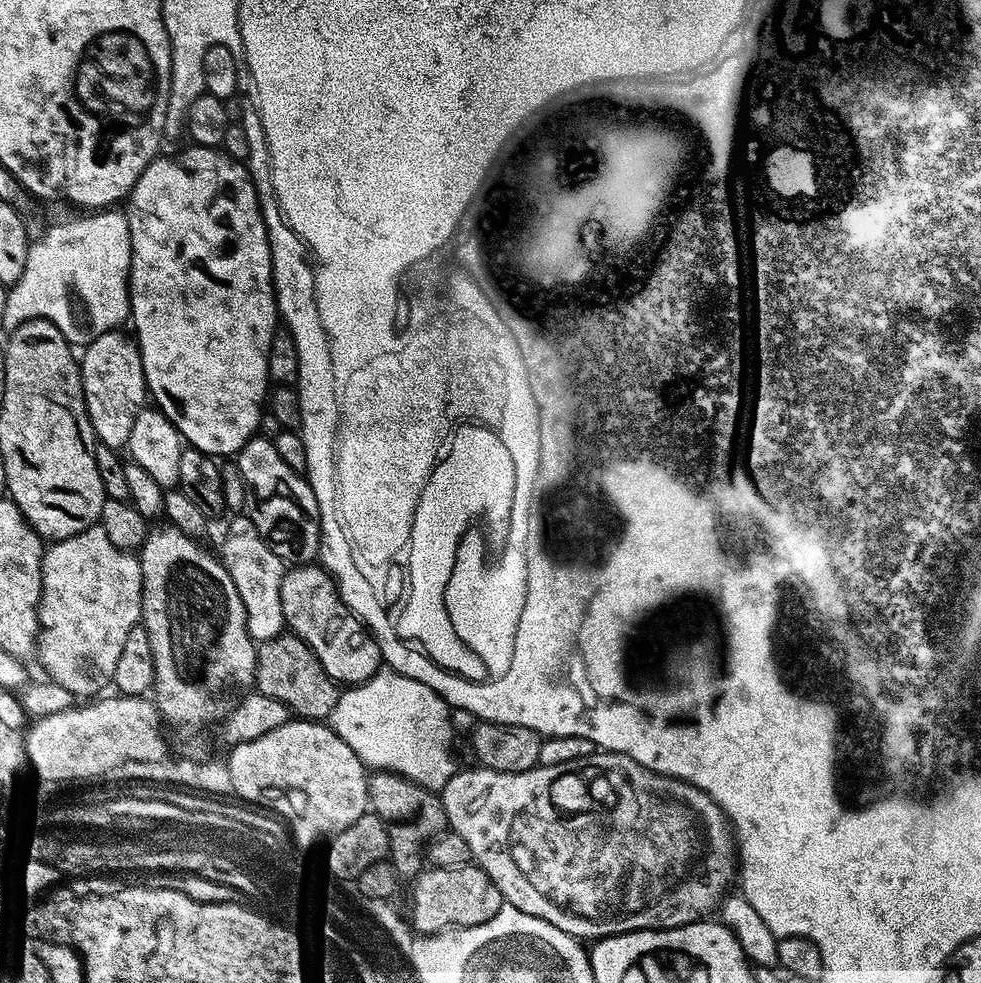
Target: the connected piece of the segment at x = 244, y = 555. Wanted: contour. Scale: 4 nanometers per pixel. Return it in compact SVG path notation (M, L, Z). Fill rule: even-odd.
M236 514L231 519L228 533L224 536L224 545L218 551L219 559L234 582L234 590L238 590L238 598L242 598L250 638L257 642L273 640L286 628L282 614L282 578L286 565L278 558L278 554L274 554L274 550L270 550L248 515Z

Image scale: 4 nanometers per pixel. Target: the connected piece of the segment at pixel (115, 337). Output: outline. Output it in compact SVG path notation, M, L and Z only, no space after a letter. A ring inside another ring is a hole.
M123 331L97 333L85 345L80 358L81 376L83 378L84 401L87 404L87 414L91 420L91 428L96 434L97 441L117 450L123 449L130 438L134 418L147 401L147 384L145 382L144 367L142 366L140 350L131 335L122 334Z

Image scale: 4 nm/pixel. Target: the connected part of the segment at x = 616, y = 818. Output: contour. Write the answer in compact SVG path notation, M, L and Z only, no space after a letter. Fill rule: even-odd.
M599 755L582 757L580 760L568 761L562 765L537 766L526 770L522 774L506 774L498 770L490 770L479 766L471 766L465 770L457 771L456 775L450 778L450 782L442 790L444 802L444 813L448 815L448 823L451 831L462 834L466 846L472 848L472 859L498 886L505 904L514 906L522 910L522 914L534 914L534 918L542 918L549 929L562 930L575 938L603 938L605 936L618 936L621 932L642 932L645 930L659 930L662 928L680 928L683 924L695 924L705 914L712 914L717 911L718 905L725 896L729 895L731 886L738 876L738 856L736 842L728 819L721 808L714 803L713 799L707 796L701 788L694 787L693 784L686 783L684 780L676 780L669 776L658 775L651 772L648 768L643 768L640 764L632 764L627 772L620 764L611 764L608 760L599 760ZM518 816L534 816L540 820L540 824L560 824L562 818L578 818L578 822L572 822L572 826L580 826L580 856L572 848L572 858L570 850L566 852L566 896L540 896L535 892L530 882L525 882L514 876L510 867L511 861L508 860L512 848L510 848L510 834L508 834L508 824L516 820Z

